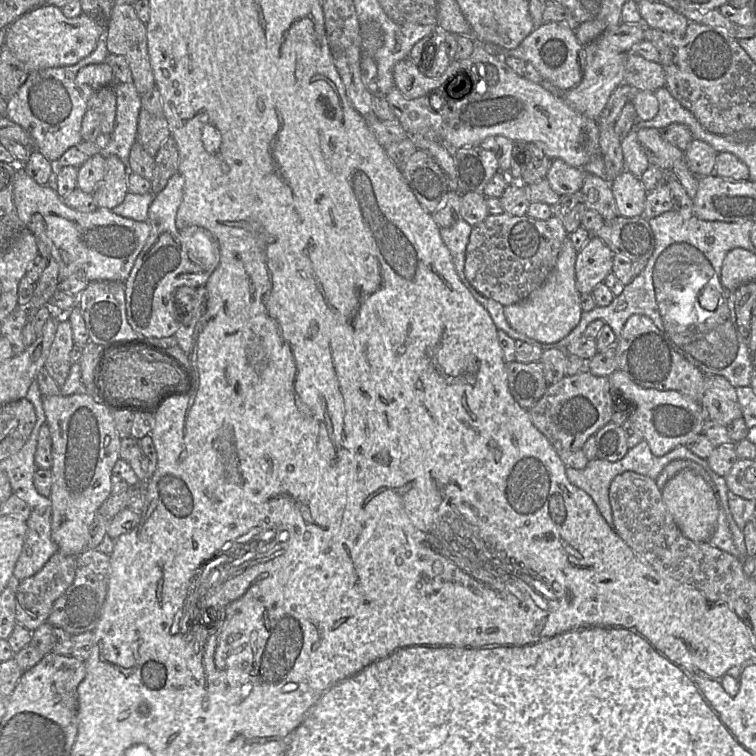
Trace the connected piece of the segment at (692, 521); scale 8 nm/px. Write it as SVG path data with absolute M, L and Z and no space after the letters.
M682 471L662 489L663 502L680 532L694 542L706 543L717 528L720 505L713 487L699 473Z

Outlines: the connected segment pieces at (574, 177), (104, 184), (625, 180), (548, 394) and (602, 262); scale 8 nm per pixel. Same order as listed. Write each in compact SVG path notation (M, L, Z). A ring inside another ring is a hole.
M555 159L545 177L553 191L560 196L571 195L581 190L586 171Z
M116 156L106 157L105 178L94 186L93 198L98 208L112 210L120 205L128 192L127 166Z
M624 170L611 182L611 187L619 216L642 215L648 191L639 177Z
M589 372L567 375L548 386L537 403L526 410L532 424L548 439L558 456L579 450L599 429L611 421L612 388L606 376Z
M591 236L577 252L575 263L576 288L581 293L592 293L612 272L614 253L597 236Z

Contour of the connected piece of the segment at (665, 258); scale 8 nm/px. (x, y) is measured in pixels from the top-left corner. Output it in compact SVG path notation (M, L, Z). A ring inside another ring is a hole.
M673 209L650 219L649 223L655 236L655 249L645 269L625 285L622 293L614 296L608 306L596 306L591 311L583 311L578 325L566 337L551 344L538 342L511 328L504 315L504 306L479 294L466 280L466 247L473 226L459 219L452 226L441 227L439 231L461 282L489 312L497 329L515 341L529 343L542 350L565 350L595 320L604 321L618 337L631 315L642 314L653 321L675 351L705 375L723 376L733 387L750 386L751 378L755 375L753 358L747 339L743 337L737 324L732 291L722 286L720 274L724 258L730 250L744 248L754 252L755 246L750 240L753 222L701 220L695 216L684 217Z

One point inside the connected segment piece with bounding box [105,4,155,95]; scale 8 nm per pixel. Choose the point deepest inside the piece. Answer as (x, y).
(125, 34)

